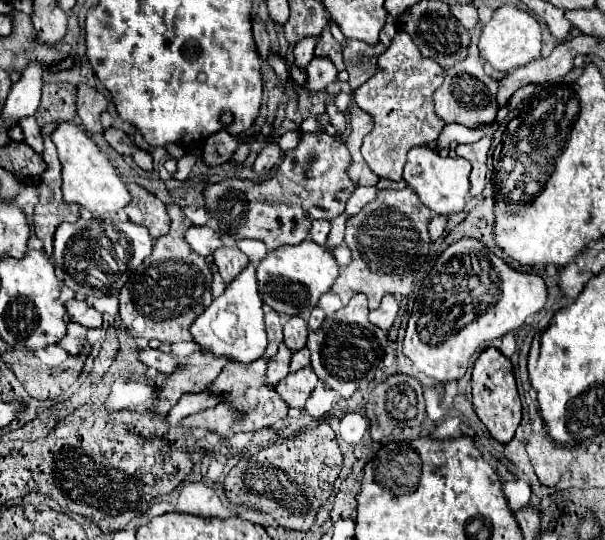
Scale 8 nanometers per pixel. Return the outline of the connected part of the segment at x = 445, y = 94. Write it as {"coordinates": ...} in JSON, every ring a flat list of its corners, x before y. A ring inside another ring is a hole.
{"coordinates":[[472,41,470,49,468,49,468,57,464,61,460,61,458,65,454,65,446,77,442,87,434,93,434,107,436,107,436,115,448,125,448,123,462,123,468,129,476,129,478,125,484,123,492,123,496,119,498,113,498,105,496,105,496,91,498,91,498,79,488,77,482,69,480,63,480,55,476,49,476,41]]}

